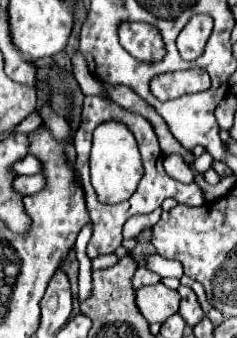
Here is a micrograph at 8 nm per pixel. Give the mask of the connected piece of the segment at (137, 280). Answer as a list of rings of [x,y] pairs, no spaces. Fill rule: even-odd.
[[[139,267],[135,277],[133,277],[133,287],[139,289],[139,287],[145,287],[145,285],[157,285],[159,281],[161,281],[161,277],[157,273],[153,273],[147,267]]]

